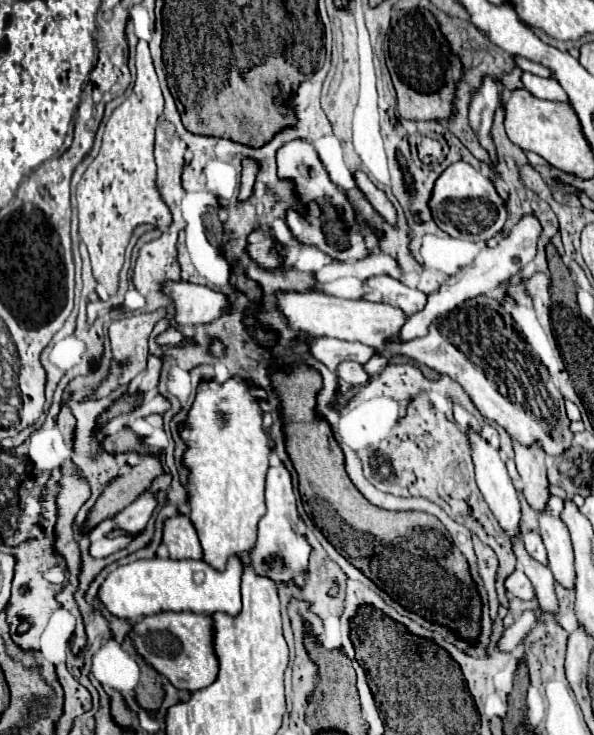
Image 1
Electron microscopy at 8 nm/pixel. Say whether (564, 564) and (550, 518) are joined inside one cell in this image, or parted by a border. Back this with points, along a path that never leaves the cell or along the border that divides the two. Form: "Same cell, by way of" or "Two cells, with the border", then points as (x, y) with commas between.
Same cell, by way of (559, 541)

